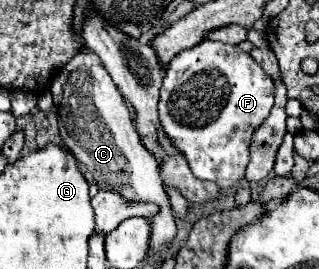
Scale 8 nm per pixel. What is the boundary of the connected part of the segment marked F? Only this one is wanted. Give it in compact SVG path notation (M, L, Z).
M205 40L197 44L197 48L187 48L185 52L179 52L167 64L159 100L161 126L171 138L173 146L185 154L195 176L199 176L201 180L211 180L221 188L237 188L245 178L251 134L269 116L269 110L273 108L273 88L273 80L247 52L237 46Z

